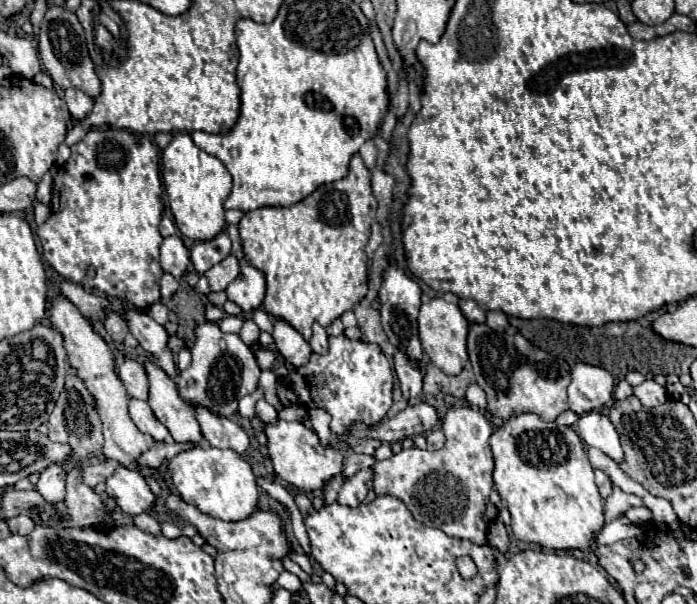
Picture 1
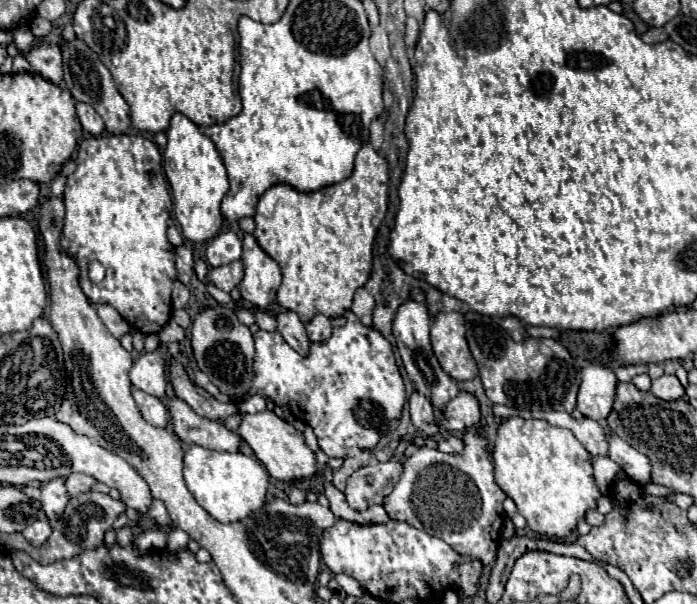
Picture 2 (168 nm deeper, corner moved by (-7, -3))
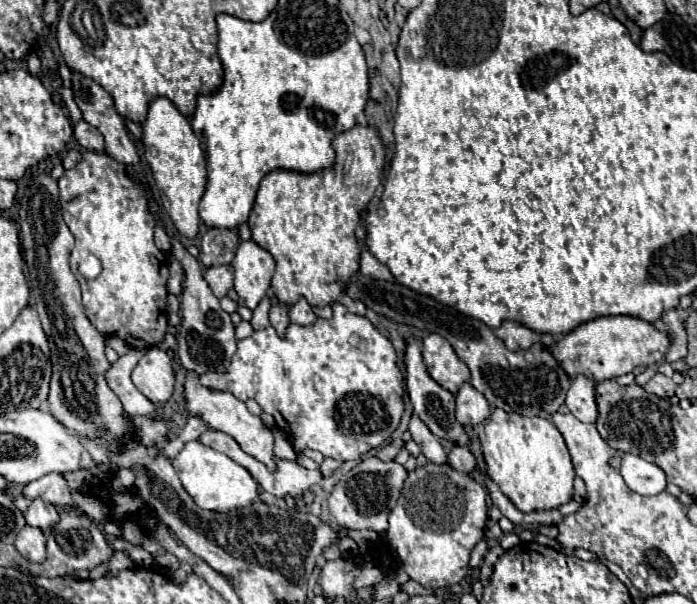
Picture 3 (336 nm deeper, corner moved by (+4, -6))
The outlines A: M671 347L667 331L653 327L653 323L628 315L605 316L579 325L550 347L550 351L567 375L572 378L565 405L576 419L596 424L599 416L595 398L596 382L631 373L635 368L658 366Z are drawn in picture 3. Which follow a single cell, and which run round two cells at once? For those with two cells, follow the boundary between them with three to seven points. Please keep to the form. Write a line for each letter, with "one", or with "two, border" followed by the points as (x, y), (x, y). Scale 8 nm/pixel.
A: two, border (572, 378), (577, 374), (584, 374), (596, 381)

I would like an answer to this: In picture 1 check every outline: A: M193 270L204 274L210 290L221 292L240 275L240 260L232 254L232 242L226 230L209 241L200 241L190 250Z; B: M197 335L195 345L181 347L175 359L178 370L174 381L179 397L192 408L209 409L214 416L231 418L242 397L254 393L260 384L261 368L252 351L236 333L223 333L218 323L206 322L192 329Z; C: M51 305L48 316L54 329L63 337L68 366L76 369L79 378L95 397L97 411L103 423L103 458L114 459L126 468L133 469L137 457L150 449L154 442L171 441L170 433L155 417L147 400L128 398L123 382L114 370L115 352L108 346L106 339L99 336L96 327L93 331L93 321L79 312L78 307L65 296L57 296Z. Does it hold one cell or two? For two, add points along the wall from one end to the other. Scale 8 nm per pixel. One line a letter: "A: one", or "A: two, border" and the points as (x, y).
A: two, border (231, 254), (225, 256), (203, 273)
B: two, border (190, 345), (191, 360), (186, 367), (178, 371)
C: two, border (129, 399), (127, 401), (127, 409), (130, 419), (154, 441)

